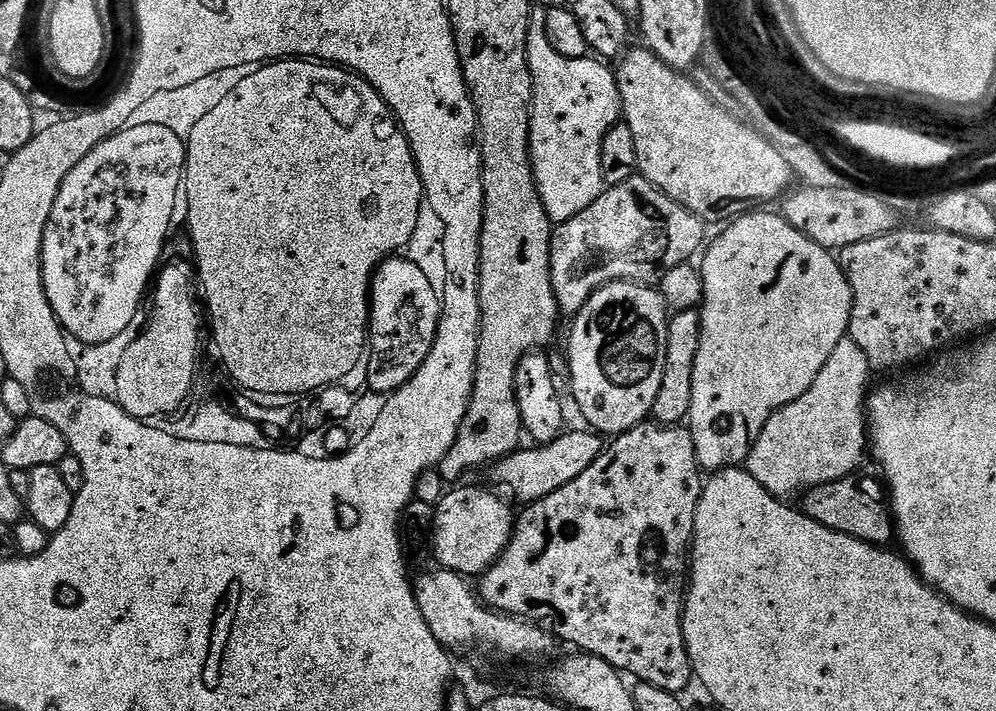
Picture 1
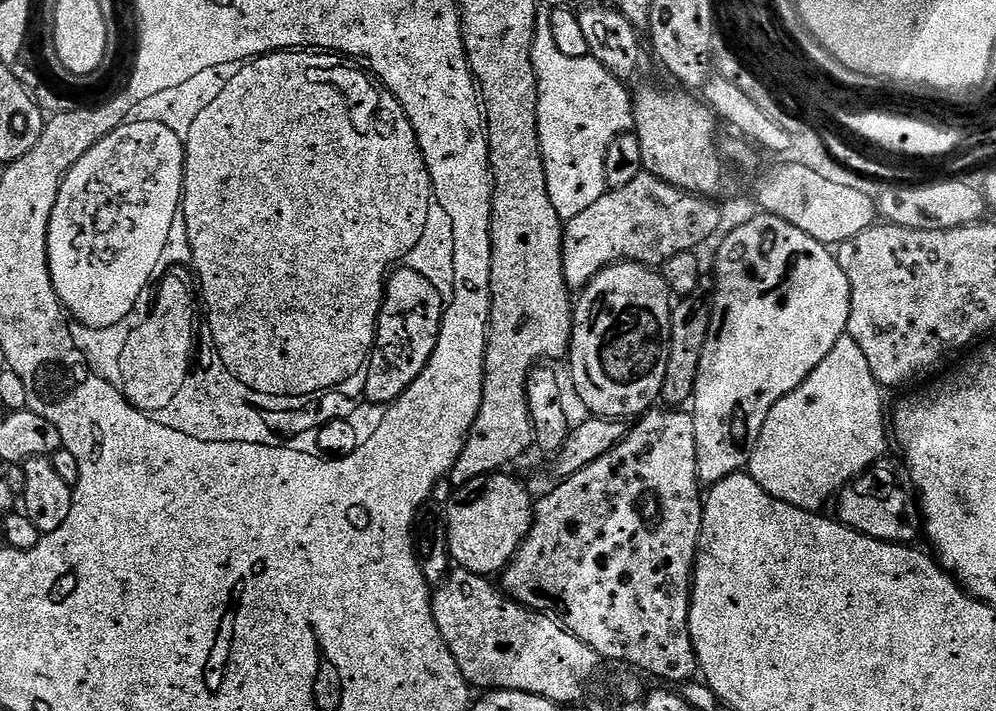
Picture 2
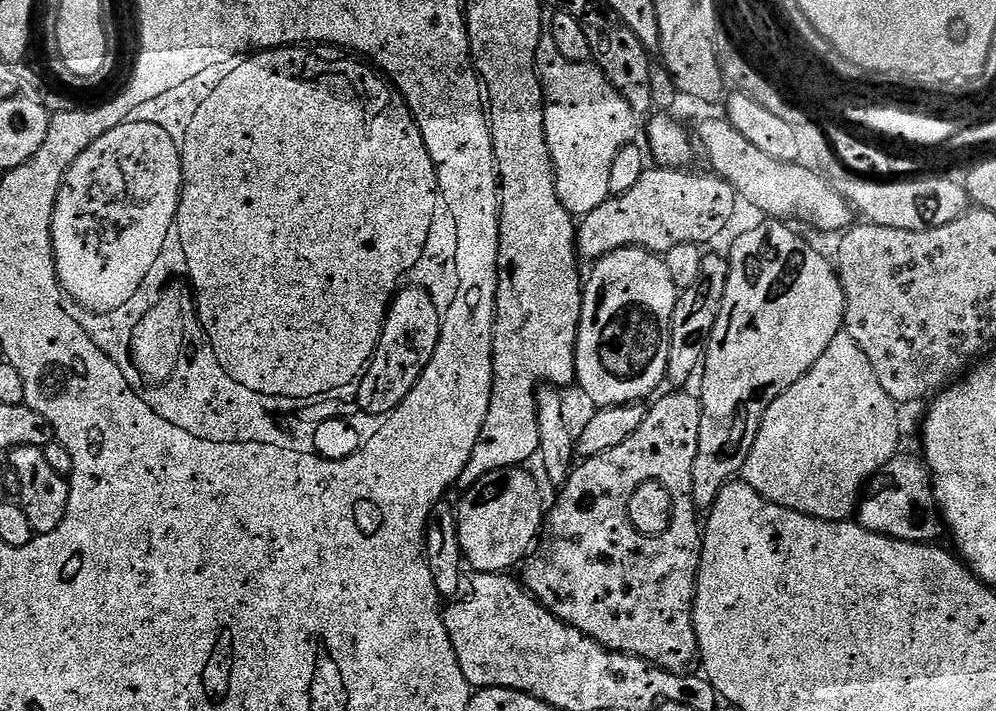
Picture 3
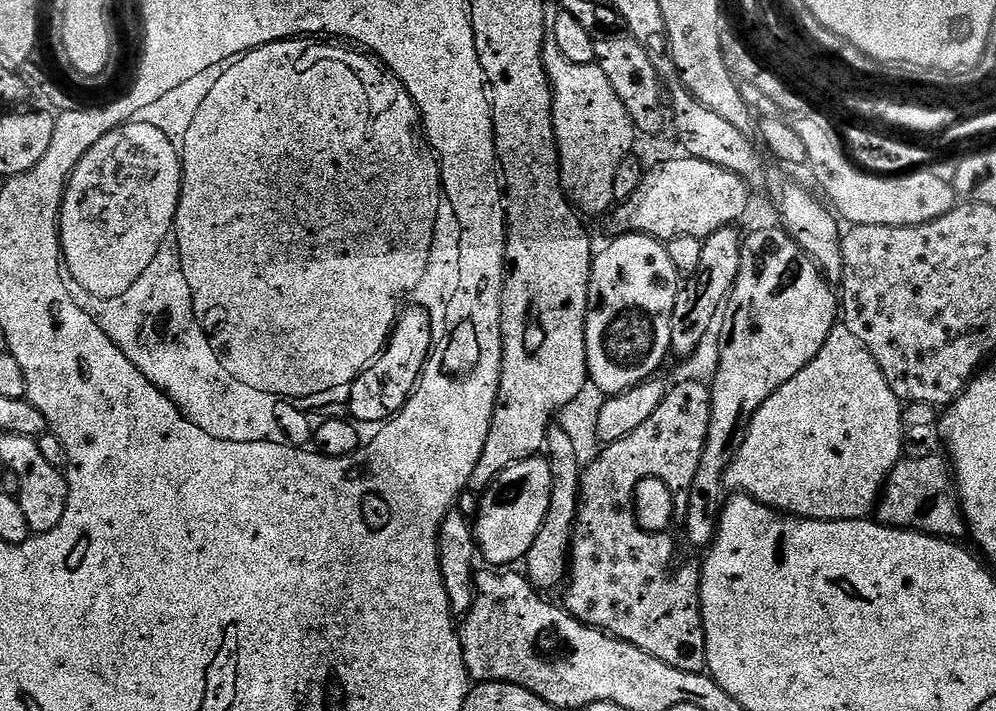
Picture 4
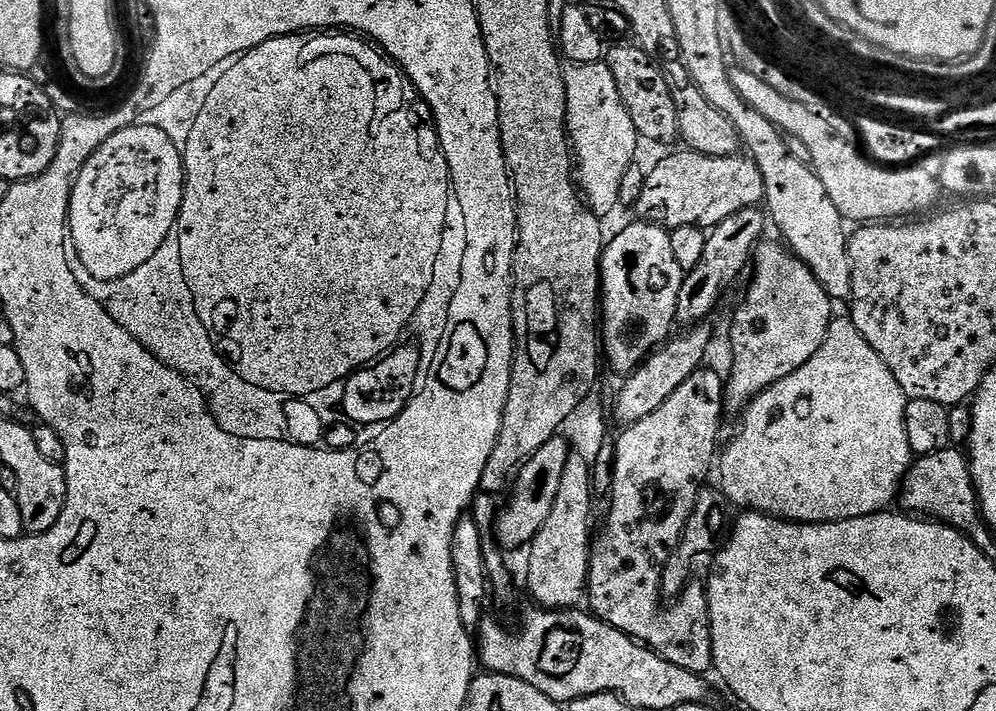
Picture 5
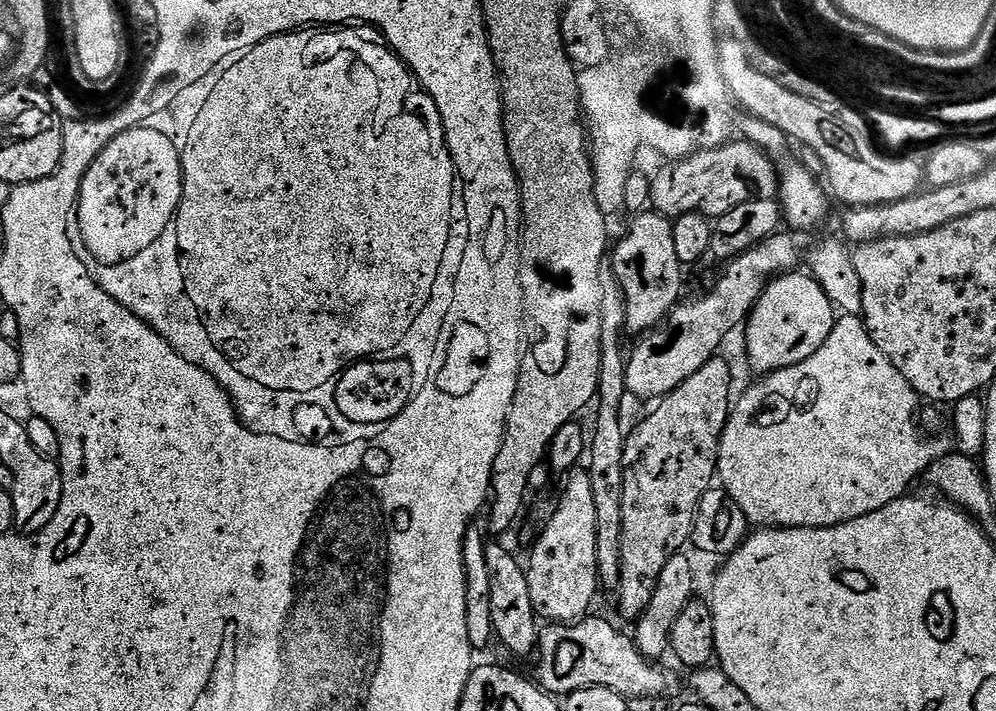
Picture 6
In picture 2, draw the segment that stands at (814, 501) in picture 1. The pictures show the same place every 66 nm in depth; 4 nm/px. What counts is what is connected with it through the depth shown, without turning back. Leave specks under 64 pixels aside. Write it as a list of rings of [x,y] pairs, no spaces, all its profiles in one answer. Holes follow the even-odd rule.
[[[882,465],[868,469],[840,492],[836,500],[837,519],[848,528],[858,530],[867,537],[878,538],[879,541],[913,543],[916,532],[918,536],[918,522],[914,520],[916,508],[913,501],[912,504],[910,502],[911,493],[906,486],[906,489],[902,486],[894,469]]]

